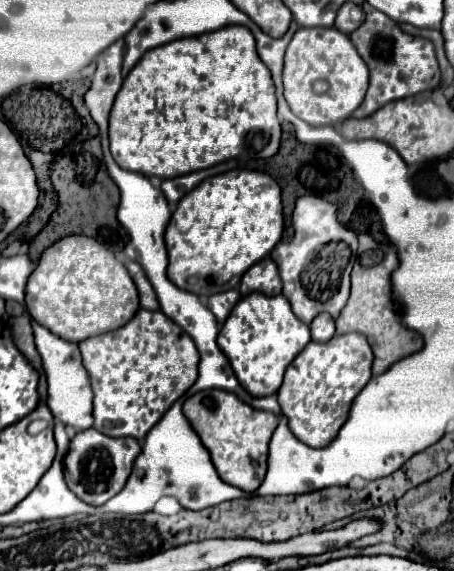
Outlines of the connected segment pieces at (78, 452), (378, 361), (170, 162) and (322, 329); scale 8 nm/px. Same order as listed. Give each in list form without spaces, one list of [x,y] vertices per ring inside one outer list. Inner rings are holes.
[[[95,428],[79,432],[65,456],[65,470],[67,470],[67,486],[69,490],[91,506],[101,506],[115,494],[119,494],[131,474],[133,462],[139,456],[141,446],[135,438],[109,438]]]
[[[359,234],[359,248],[357,248],[357,262],[351,270],[351,298],[343,308],[341,316],[337,318],[337,334],[359,332],[365,334],[369,346],[373,348],[375,362],[373,362],[373,376],[383,374],[391,364],[397,360],[419,352],[423,348],[423,338],[415,330],[407,330],[403,324],[397,322],[391,302],[391,274],[399,264],[395,246],[379,244],[369,234]]]
[[[227,26],[145,52],[125,78],[109,118],[109,142],[115,162],[125,170],[157,178],[205,170],[241,154],[265,160],[277,154],[279,140],[275,84],[269,68],[257,56],[255,38],[247,26]]]
[[[327,312],[319,314],[309,326],[311,326],[311,340],[313,342],[327,342],[335,334],[335,320]]]

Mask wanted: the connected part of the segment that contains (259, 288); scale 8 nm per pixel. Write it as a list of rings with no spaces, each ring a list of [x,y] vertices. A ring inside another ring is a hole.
[[[265,258],[251,266],[241,278],[241,296],[249,296],[253,292],[261,292],[265,296],[281,294],[281,278],[277,266],[271,258]]]

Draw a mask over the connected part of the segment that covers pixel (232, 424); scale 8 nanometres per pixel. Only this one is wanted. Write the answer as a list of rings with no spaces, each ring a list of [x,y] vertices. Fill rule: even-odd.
[[[203,390],[193,394],[185,400],[183,414],[209,450],[219,478],[247,494],[253,494],[265,480],[269,440],[279,424],[279,416],[255,410],[227,390]],[[253,460],[257,460],[257,466],[251,464]]]

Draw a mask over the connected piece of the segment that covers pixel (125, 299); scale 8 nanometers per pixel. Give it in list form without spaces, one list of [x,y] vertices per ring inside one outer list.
[[[67,236],[47,248],[27,282],[25,302],[29,314],[47,330],[69,342],[79,342],[97,334],[125,326],[139,310],[137,288],[125,266],[87,236]]]

